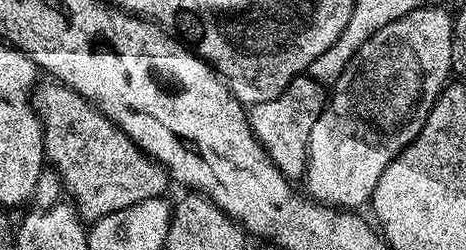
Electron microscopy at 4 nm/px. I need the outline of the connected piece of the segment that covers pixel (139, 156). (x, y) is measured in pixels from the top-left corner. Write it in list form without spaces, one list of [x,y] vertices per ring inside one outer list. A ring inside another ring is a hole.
[[[47,81],[34,92],[33,102],[43,122],[43,154],[63,178],[63,187],[75,195],[73,206],[80,219],[94,221],[117,209],[129,209],[137,201],[149,201],[164,194],[169,176],[135,144],[109,117],[105,117],[72,87]]]

